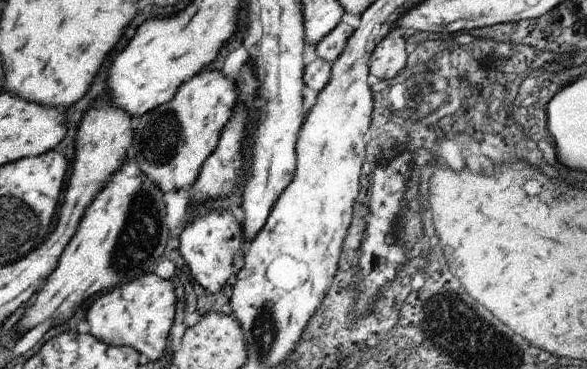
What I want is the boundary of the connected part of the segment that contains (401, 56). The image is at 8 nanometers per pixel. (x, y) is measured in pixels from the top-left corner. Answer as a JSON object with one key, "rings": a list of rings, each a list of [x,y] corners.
{"rings":[[[390,30],[390,34],[378,44],[370,60],[370,74],[374,80],[384,82],[396,78],[406,68],[404,40]]]}

